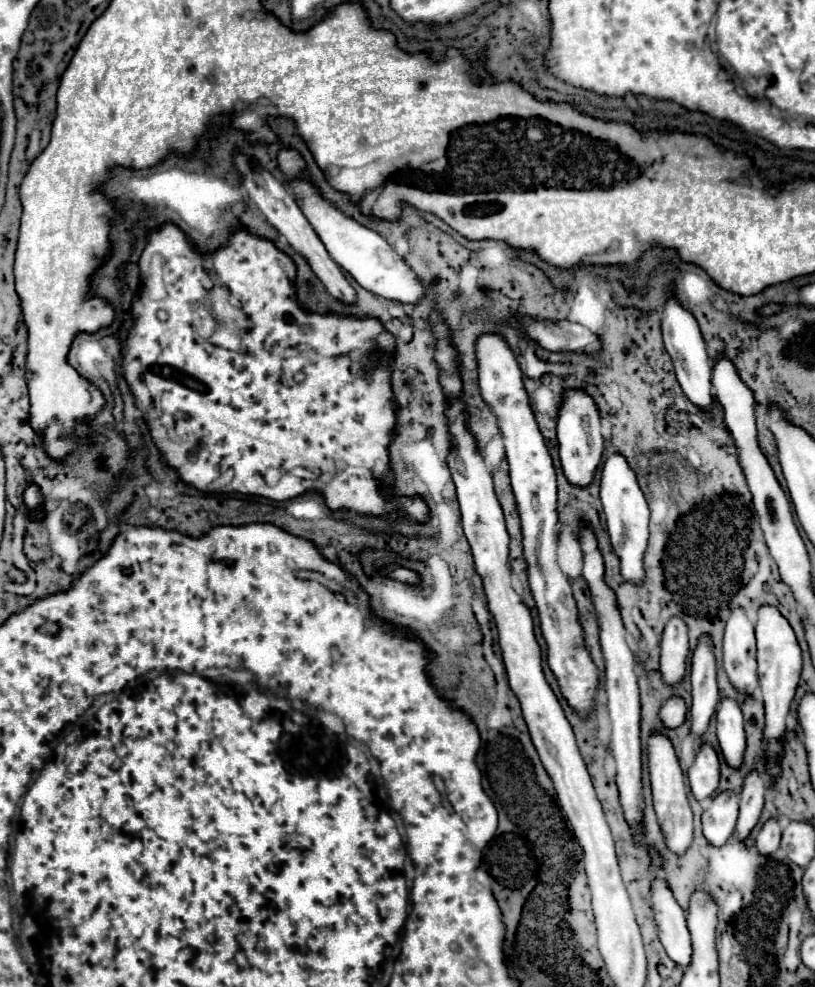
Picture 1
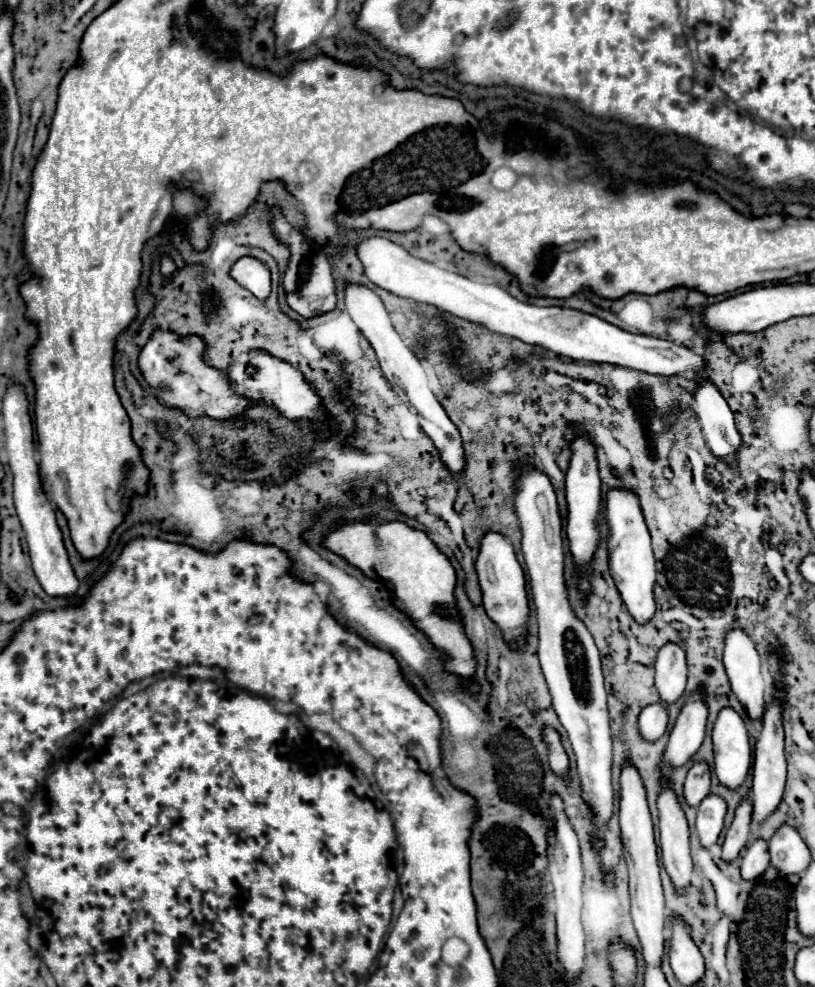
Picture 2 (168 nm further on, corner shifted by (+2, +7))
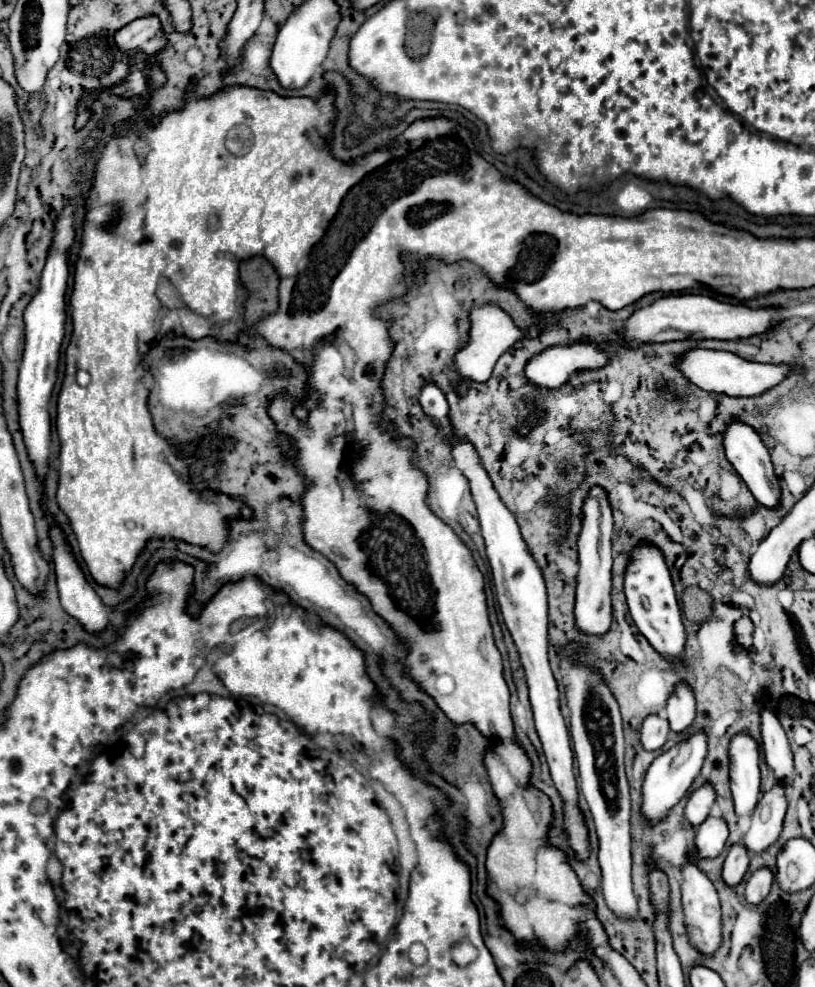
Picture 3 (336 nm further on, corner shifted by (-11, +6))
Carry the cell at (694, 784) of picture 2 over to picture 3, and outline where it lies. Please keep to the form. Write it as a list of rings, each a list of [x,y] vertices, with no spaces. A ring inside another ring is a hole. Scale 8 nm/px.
[[[705,783],[697,791],[693,791],[689,801],[687,801],[687,807],[685,807],[687,823],[691,823],[693,827],[701,825],[709,817],[713,803],[715,803],[715,793],[713,793],[713,787],[709,783]]]

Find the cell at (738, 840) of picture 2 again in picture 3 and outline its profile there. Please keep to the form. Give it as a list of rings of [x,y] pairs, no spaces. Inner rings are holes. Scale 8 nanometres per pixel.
[[[741,843],[733,845],[725,857],[725,863],[723,863],[723,873],[721,873],[723,881],[729,887],[735,887],[737,883],[743,881],[747,867],[749,867],[749,853],[745,851],[745,847]]]

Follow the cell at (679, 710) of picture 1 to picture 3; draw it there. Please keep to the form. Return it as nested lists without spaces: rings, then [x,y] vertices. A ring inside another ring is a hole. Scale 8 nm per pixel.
[[[649,715],[641,727],[641,743],[647,751],[661,749],[669,737],[669,723],[661,715]]]

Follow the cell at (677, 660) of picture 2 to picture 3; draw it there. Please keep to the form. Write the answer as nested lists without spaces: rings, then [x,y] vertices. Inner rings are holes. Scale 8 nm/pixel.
[[[679,683],[675,693],[669,697],[667,707],[667,721],[669,721],[669,729],[671,733],[683,733],[685,729],[691,727],[693,719],[695,719],[695,697],[693,691],[689,689],[687,683]]]

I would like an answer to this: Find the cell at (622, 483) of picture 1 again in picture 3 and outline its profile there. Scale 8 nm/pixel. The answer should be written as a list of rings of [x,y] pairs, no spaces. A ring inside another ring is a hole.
[[[639,545],[631,553],[631,563],[625,573],[625,595],[633,623],[637,625],[639,633],[651,643],[651,647],[669,663],[683,663],[685,659],[685,625],[681,619],[681,609],[675,597],[673,581],[669,569],[665,565],[663,553],[653,545]]]

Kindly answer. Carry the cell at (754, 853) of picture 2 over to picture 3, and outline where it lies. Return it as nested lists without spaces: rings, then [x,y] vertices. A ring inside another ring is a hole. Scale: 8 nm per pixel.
[[[757,869],[751,879],[747,881],[747,887],[745,887],[745,901],[751,903],[751,905],[757,905],[761,903],[769,889],[771,889],[771,883],[773,883],[773,873],[769,869]]]

